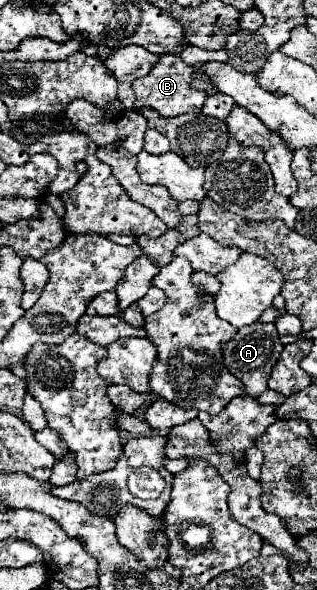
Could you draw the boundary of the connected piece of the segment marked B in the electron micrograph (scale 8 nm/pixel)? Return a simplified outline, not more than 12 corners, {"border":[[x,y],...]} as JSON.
{"border":[[161,54],[133,82],[135,110],[167,118],[201,112],[207,94],[191,86],[195,68]]}

